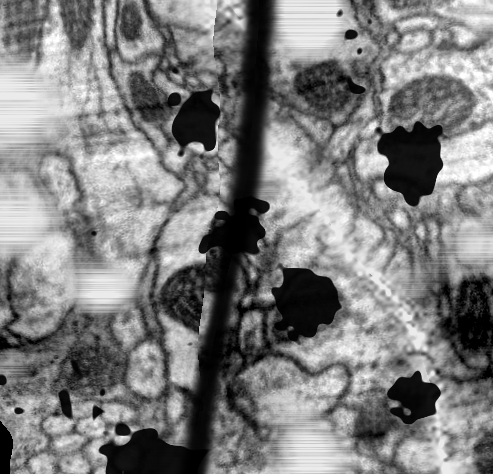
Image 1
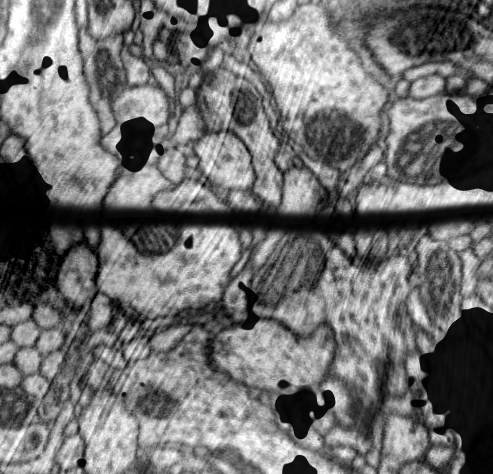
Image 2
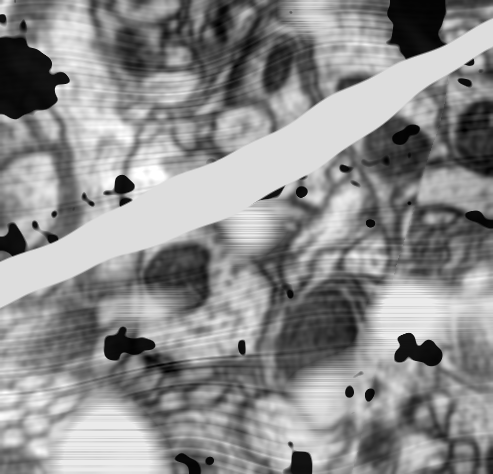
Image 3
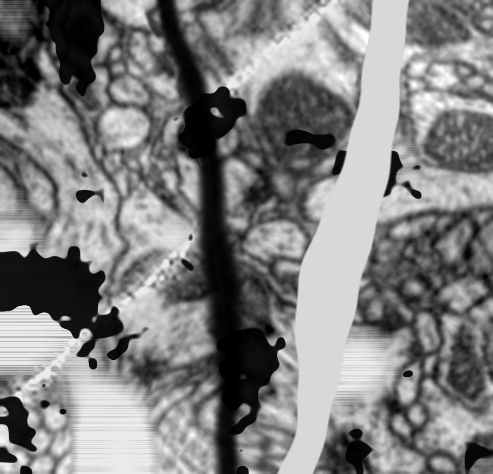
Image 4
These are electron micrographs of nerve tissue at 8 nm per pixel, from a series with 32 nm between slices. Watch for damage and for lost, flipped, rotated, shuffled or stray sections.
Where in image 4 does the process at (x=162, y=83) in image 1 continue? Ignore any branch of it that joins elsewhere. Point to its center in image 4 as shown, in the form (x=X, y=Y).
(x=127, y=91)

